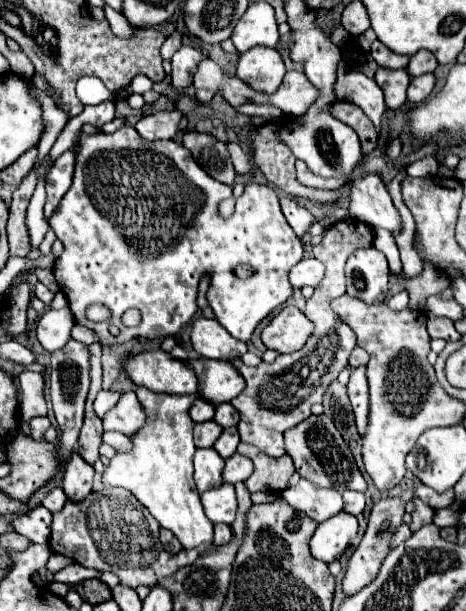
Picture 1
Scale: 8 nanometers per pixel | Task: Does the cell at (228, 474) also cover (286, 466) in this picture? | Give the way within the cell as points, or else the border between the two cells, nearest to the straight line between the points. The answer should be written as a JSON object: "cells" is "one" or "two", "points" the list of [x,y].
{"cells":"two","points":[[237,453],[247,456],[253,462],[252,475],[245,482]]}

